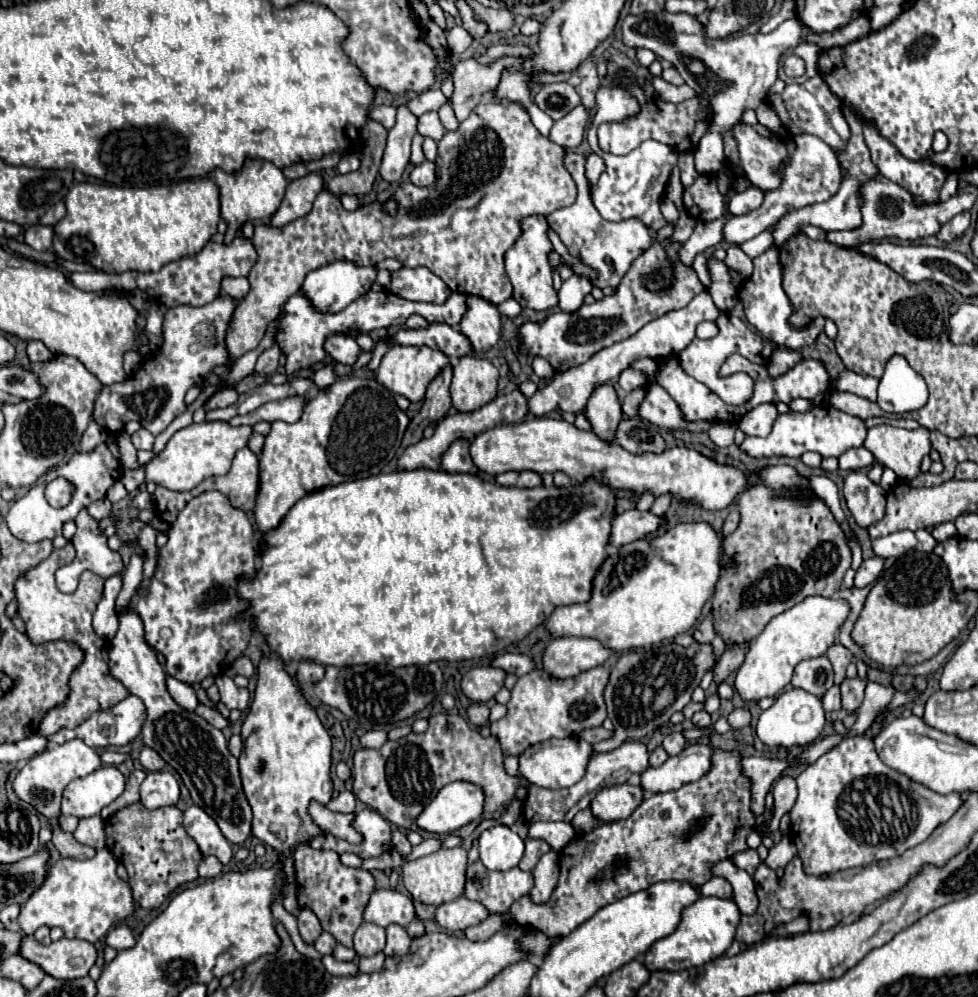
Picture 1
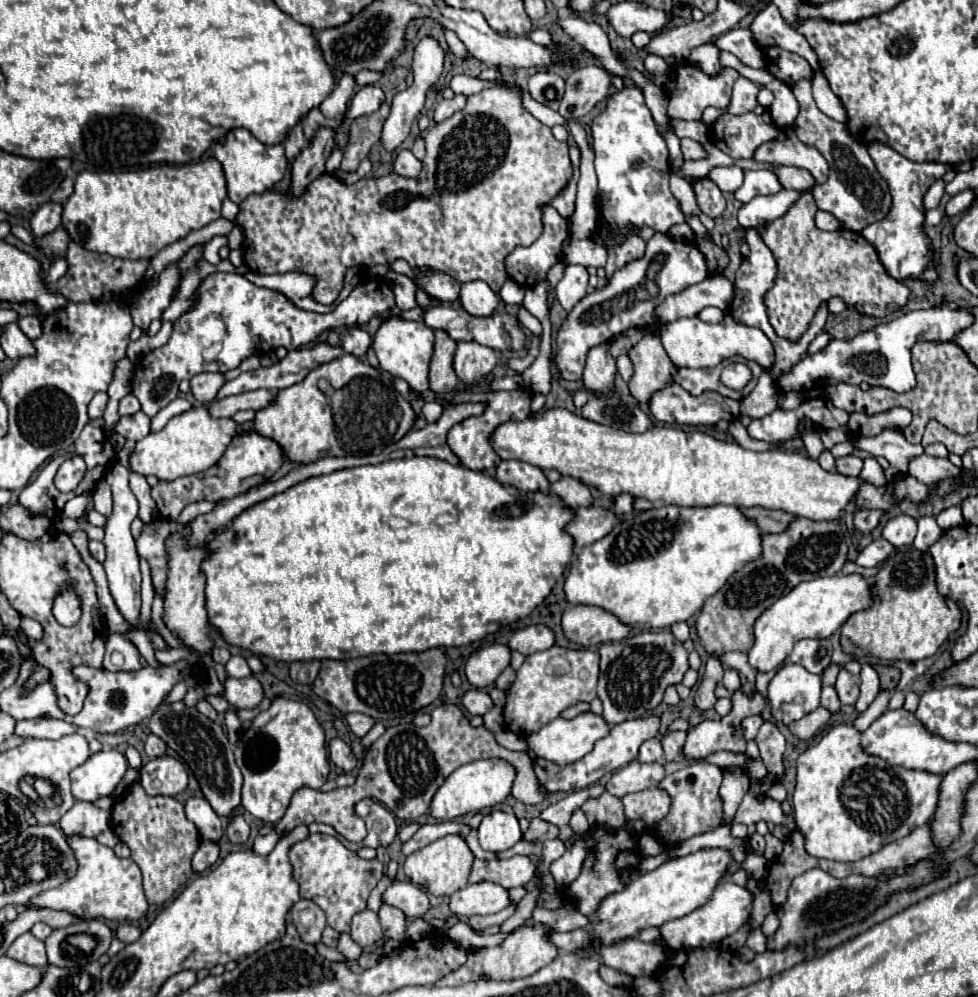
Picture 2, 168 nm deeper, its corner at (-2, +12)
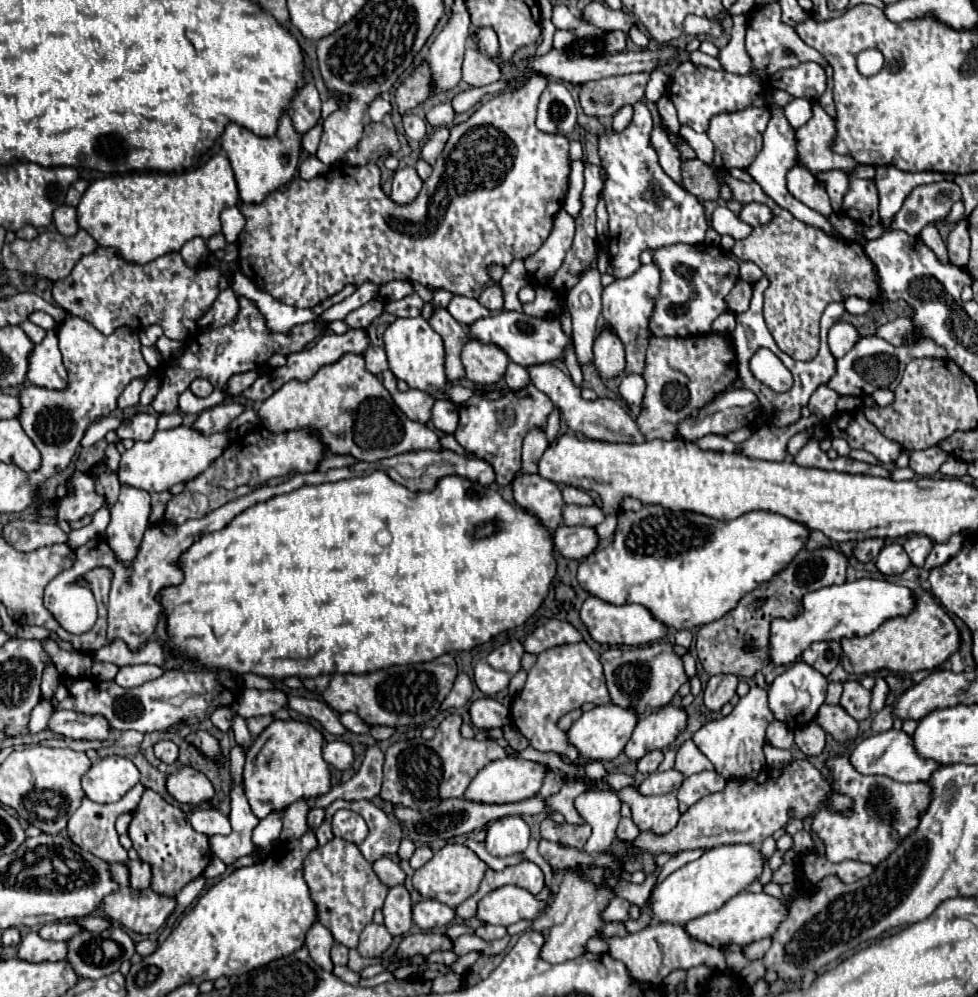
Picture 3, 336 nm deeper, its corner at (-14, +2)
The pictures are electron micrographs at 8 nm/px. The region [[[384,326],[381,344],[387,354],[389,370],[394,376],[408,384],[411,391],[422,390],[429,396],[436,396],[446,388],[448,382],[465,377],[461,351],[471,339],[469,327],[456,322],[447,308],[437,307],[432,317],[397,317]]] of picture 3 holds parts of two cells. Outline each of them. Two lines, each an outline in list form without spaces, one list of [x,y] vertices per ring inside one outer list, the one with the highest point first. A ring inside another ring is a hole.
[[[437,307],[428,324],[440,334],[445,346],[445,373],[449,382],[465,377],[464,365],[461,361],[461,351],[471,339],[469,327],[456,322],[447,308]]]
[[[423,316],[397,317],[384,326],[381,344],[387,354],[389,370],[408,384],[411,391],[422,390],[436,396],[446,388],[449,380],[445,373],[445,346],[443,340]]]

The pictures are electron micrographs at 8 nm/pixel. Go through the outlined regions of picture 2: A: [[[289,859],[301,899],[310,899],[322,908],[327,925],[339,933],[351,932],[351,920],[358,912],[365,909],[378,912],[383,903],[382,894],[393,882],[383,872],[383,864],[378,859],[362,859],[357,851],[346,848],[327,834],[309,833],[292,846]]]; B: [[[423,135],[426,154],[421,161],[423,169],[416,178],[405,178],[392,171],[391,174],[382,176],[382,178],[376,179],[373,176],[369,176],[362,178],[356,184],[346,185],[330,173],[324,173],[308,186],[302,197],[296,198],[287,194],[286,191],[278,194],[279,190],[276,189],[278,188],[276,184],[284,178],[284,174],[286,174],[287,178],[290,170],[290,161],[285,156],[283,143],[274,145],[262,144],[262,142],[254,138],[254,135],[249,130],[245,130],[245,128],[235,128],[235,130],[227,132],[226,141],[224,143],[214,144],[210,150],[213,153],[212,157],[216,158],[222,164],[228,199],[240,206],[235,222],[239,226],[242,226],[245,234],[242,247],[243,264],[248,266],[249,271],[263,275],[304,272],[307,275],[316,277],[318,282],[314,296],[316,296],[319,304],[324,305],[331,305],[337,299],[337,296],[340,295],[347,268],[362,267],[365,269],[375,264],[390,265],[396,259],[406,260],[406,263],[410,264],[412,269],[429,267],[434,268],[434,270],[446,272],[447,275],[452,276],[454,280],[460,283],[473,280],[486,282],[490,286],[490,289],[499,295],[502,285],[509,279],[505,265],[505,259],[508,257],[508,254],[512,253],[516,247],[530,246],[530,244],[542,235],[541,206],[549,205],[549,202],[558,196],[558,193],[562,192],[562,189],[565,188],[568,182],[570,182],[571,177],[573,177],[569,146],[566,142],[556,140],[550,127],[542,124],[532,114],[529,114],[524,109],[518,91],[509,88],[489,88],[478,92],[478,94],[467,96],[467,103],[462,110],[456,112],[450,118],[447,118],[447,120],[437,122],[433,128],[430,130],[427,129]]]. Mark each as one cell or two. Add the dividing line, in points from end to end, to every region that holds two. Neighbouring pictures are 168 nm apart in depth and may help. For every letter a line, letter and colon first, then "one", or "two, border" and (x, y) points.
A: two, border (384, 873), (367, 896), (365, 906), (367, 908)
B: two, border (275, 189), (270, 188), (262, 193), (251, 193), (239, 204)

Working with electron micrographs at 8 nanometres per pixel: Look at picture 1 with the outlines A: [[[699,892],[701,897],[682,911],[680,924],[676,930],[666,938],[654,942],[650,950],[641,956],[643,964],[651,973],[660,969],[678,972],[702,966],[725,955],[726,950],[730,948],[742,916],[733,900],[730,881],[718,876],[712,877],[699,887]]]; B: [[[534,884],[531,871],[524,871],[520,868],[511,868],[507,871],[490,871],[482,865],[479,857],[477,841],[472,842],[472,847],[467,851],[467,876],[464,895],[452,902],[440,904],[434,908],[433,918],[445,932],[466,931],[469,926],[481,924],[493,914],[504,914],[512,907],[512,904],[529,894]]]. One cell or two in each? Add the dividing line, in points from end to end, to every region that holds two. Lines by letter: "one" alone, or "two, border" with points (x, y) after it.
A: two, border (701, 896), (717, 896), (732, 899)
B: two, border (463, 895), (469, 899), (479, 901), (490, 913)

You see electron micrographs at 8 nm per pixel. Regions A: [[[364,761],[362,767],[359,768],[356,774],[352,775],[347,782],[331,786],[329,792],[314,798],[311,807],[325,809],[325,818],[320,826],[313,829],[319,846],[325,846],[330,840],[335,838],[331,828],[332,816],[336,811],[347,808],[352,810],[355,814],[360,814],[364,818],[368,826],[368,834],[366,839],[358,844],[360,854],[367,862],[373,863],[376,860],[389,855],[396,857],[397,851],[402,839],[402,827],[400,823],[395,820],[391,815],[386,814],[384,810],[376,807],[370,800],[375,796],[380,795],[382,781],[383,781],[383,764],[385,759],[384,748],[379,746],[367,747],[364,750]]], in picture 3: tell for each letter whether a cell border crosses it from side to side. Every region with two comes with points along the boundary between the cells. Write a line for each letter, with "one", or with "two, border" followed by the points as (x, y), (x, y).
A: two, border (369, 801), (367, 799), (349, 800), (338, 798), (334, 799), (324, 808)

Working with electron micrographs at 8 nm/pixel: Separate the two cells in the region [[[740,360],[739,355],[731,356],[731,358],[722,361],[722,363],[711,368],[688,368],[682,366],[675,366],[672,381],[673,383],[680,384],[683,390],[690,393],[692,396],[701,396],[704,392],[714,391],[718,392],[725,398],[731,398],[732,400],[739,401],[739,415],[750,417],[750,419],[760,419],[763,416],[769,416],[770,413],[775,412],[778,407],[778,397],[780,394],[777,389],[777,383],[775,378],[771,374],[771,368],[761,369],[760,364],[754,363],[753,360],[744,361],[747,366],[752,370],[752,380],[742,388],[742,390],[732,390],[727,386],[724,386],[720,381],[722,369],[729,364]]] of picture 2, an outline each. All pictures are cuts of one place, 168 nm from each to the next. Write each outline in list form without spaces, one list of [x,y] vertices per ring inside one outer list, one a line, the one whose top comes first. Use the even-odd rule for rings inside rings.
[[[739,355],[731,356],[731,358],[722,361],[722,363],[711,368],[688,368],[682,366],[675,366],[672,381],[673,383],[680,384],[683,390],[690,393],[692,396],[701,396],[704,392],[714,391],[718,392],[725,398],[731,398],[732,400],[742,401],[756,386],[756,383],[760,379],[761,367],[760,364],[754,363],[753,360],[744,361],[747,366],[752,370],[752,380],[742,388],[742,390],[732,390],[727,386],[724,386],[720,381],[722,369],[729,364],[740,360]]]
[[[771,368],[761,371],[760,379],[756,383],[754,390],[739,401],[739,415],[750,417],[750,419],[760,419],[775,412],[778,407],[778,397],[780,391],[777,389],[775,378],[771,374]]]

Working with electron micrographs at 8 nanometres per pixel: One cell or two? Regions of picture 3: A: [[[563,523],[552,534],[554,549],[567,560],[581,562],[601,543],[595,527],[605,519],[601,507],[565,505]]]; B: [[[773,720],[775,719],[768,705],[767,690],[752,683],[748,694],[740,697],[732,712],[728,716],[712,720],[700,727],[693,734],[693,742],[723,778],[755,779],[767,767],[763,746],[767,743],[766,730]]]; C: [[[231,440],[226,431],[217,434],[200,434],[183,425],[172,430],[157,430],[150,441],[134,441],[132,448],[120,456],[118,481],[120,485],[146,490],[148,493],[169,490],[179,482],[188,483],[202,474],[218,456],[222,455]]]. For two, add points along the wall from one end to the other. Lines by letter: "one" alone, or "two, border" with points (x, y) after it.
A: two, border (562, 524), (570, 526), (584, 525), (594, 528)
B: one
C: one

